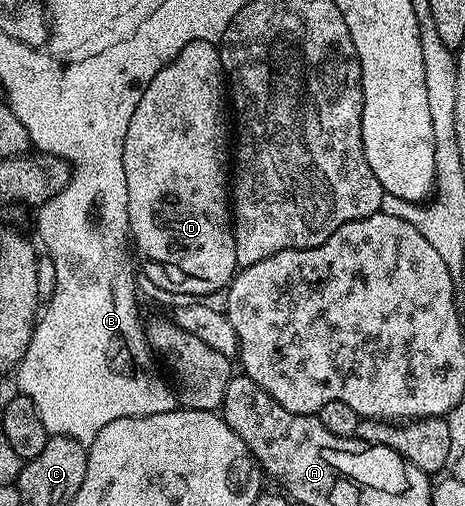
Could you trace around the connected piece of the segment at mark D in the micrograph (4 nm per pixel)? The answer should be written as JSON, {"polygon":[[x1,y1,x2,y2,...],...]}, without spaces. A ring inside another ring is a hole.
{"polygon":[[196,40,183,50,168,64,143,90,143,98,139,98,139,106,135,106,135,114,131,114,131,123,127,126,127,138,123,142,123,170,127,174,127,210,129,211,129,235,136,259,139,261,143,276,150,279,154,289,171,292,176,295,207,295,221,289,228,289,229,283,237,275,237,259,235,258,235,238,233,237,233,217,231,215,231,124,225,121,227,116,227,77,221,64,218,45,211,40]]}

